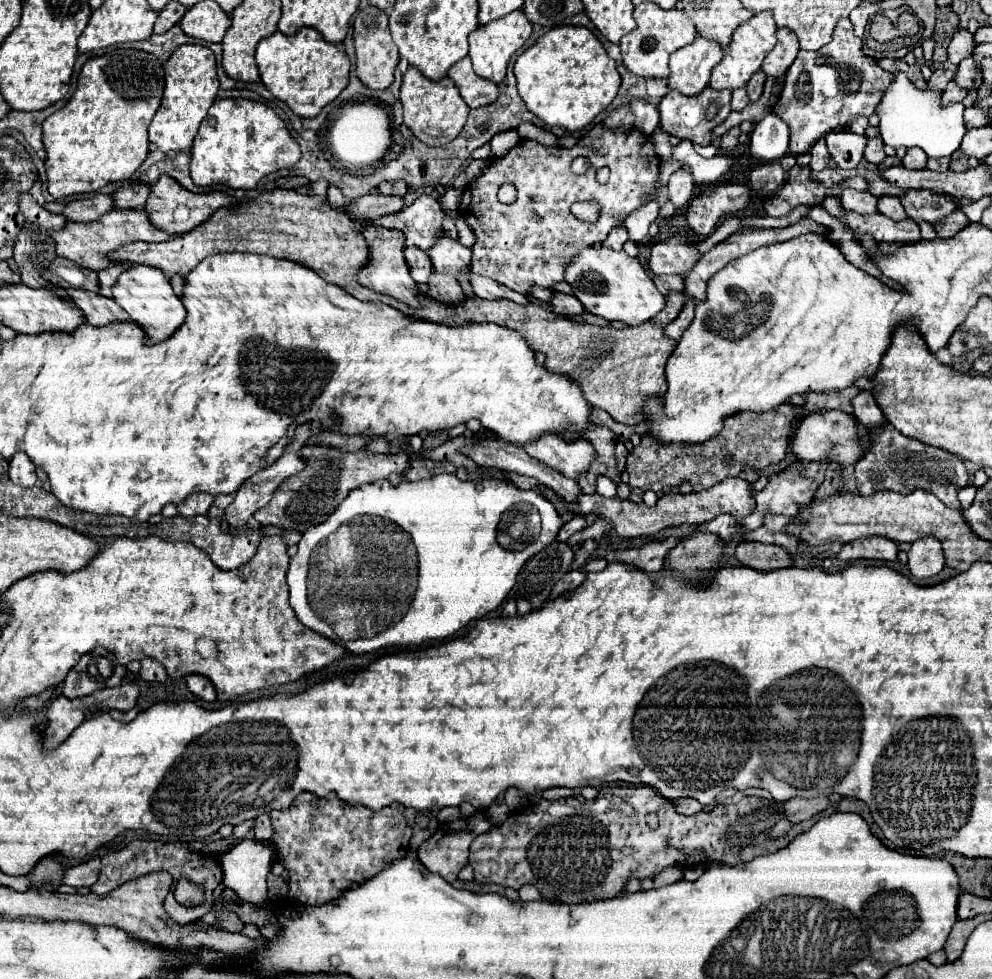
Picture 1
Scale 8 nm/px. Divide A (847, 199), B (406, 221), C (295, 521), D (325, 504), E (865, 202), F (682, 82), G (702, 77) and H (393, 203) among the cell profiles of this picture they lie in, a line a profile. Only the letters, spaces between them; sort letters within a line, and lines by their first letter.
A E
B
C D
F G
H

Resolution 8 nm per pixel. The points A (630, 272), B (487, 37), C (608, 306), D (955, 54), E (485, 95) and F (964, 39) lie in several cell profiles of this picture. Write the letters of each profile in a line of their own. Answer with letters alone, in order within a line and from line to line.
A C
B
D F
E

